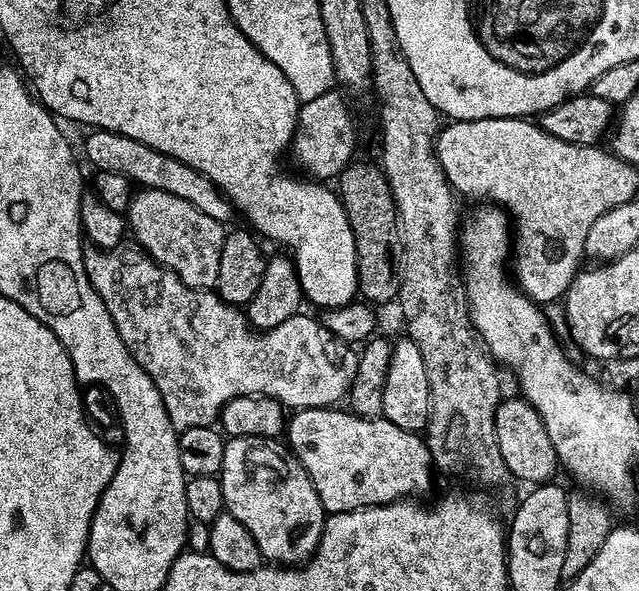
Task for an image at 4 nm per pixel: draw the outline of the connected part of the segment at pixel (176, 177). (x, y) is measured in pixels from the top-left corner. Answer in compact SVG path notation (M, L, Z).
M96 129L88 132L87 142L83 145L83 153L87 156L87 161L99 171L117 171L119 175L125 175L136 186L145 189L156 189L157 191L169 191L169 195L177 195L177 199L185 199L185 203L193 203L193 207L197 207L197 211L205 211L205 215L209 215L209 219L220 223L227 223L231 213L233 217L233 206L215 184L205 175L201 175L201 171L195 171L193 167L189 167L189 163L181 163L181 159L173 159L173 155L165 155L161 151L153 151L153 147L145 147L145 143L141 143L137 139L129 139L129 135L121 135L114 133L108 129Z

